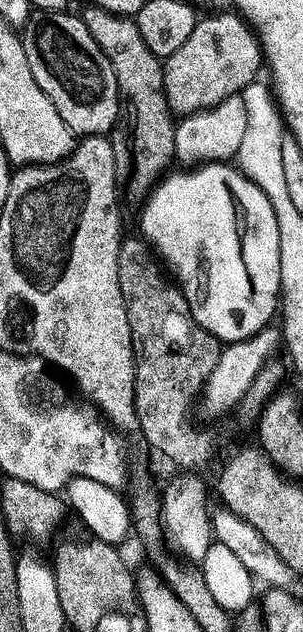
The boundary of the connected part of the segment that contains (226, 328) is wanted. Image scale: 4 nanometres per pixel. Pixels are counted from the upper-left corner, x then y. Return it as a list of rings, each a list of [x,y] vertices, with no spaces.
[[[206,163],[198,166],[196,169],[181,169],[178,175],[170,174],[162,178],[156,184],[153,196],[145,203],[145,212],[141,215],[140,234],[151,244],[154,252],[158,251],[167,262],[173,266],[176,282],[184,291],[187,301],[190,303],[193,320],[199,326],[213,334],[215,338],[220,339],[222,344],[230,345],[232,343],[243,342],[245,339],[255,337],[259,332],[268,328],[274,321],[273,314],[278,314],[279,300],[281,293],[281,238],[279,237],[279,221],[275,217],[275,209],[263,189],[259,189],[257,183],[251,182],[236,166],[229,163]]]

